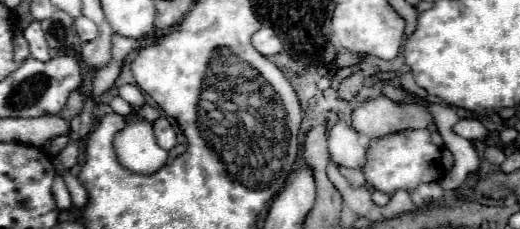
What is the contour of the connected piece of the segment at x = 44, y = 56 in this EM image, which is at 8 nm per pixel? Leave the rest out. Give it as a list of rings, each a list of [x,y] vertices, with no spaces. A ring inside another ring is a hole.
[[[30,24],[28,28],[24,28],[24,38],[30,44],[30,52],[36,60],[48,60],[50,58],[50,48],[46,46],[46,38],[42,34],[40,24]]]

